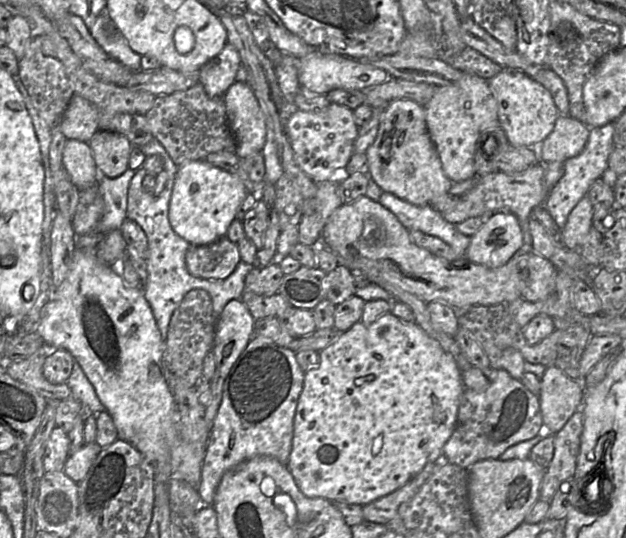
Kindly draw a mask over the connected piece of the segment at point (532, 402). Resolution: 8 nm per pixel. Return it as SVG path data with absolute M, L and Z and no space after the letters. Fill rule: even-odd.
M497 370L496 378L483 391L465 389L461 395L456 423L453 432L442 450L442 459L469 469L474 463L485 459L498 459L512 445L529 440L537 434L543 434L542 414L539 398L527 389L519 380L503 370Z

